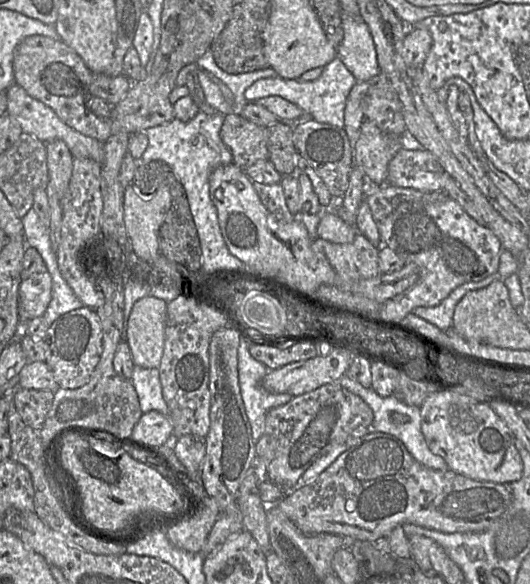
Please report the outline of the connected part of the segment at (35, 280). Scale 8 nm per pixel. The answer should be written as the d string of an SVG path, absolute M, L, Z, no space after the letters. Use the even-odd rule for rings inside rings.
M46 271L31 275L19 285L19 317L31 320L43 316L52 297L52 276Z

